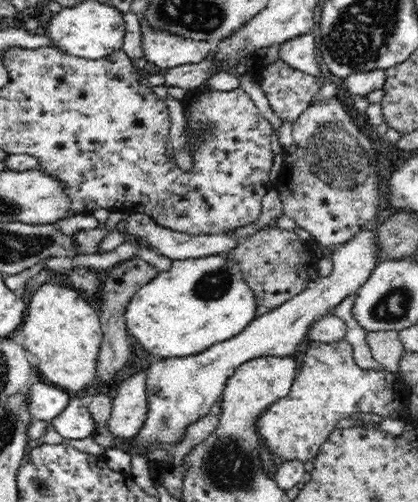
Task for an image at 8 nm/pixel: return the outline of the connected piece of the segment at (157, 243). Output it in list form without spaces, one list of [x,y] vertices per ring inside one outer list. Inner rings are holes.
[[[144,213],[129,215],[128,234],[148,241],[157,252],[171,260],[224,255],[238,246],[238,239],[218,235],[188,235],[160,226]]]

